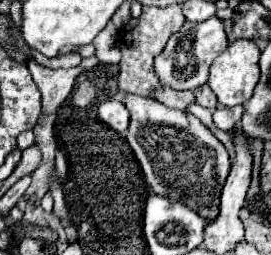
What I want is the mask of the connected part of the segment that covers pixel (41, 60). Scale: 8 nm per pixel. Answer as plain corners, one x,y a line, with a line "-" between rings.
29,48
29,52
31,52
31,56
39,64
48,68
73,68
78,66
82,61
81,56
76,51
55,58
48,58
40,52
37,52
37,50
31,50
31,48

